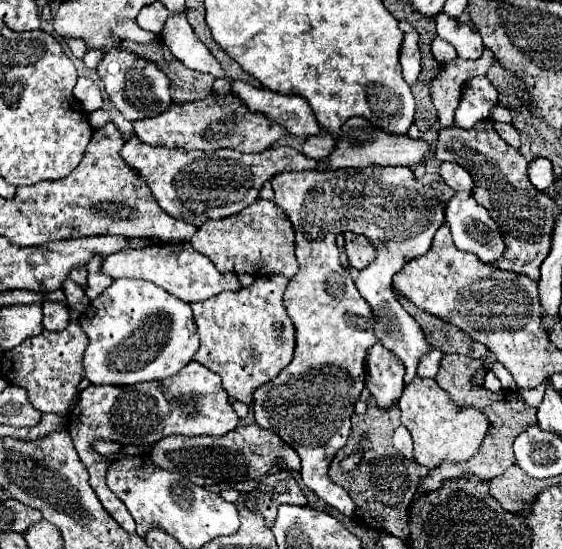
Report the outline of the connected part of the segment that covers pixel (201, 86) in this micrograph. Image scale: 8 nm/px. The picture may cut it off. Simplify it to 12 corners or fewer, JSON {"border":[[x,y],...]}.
{"border":[[127,40],[121,46],[153,62],[171,80],[175,104],[211,92],[215,76],[189,70],[165,48]]}

